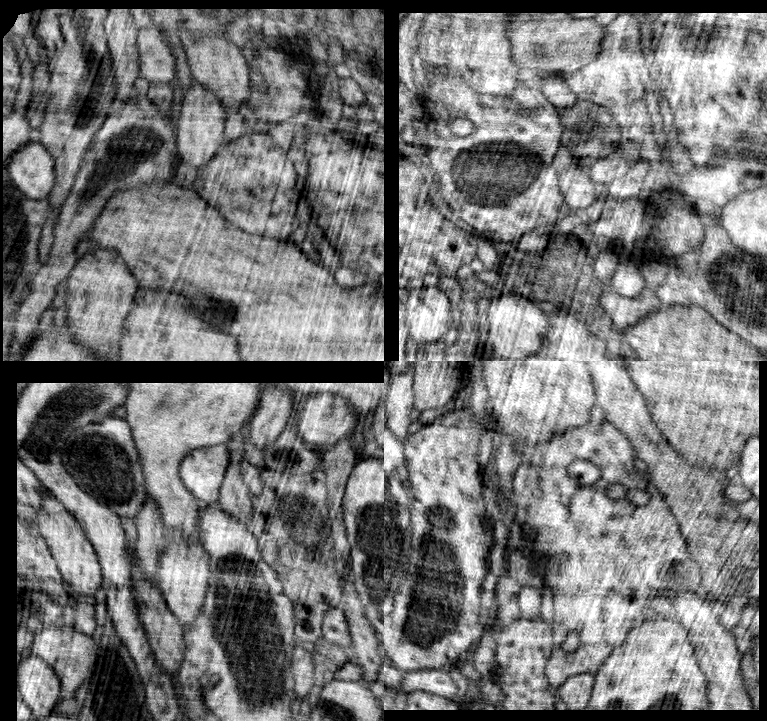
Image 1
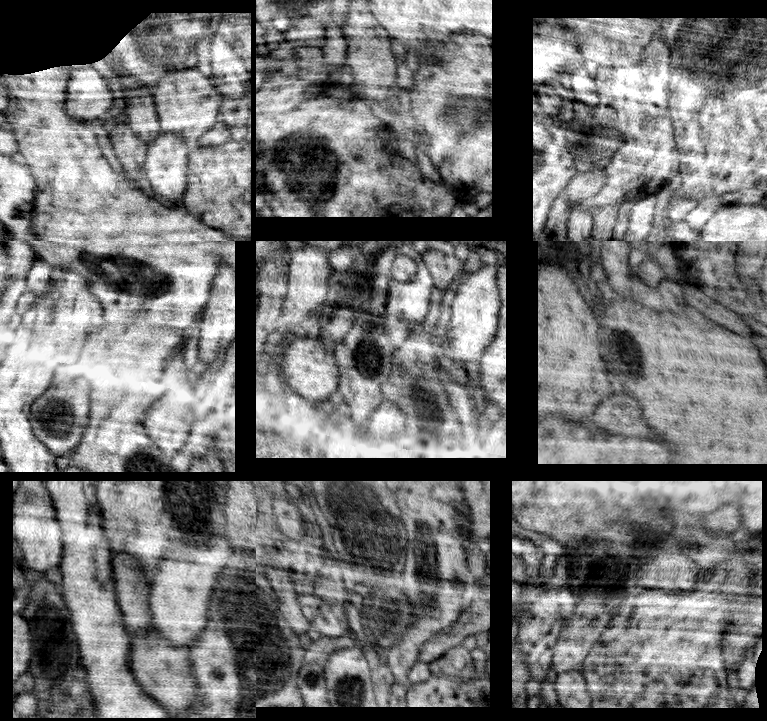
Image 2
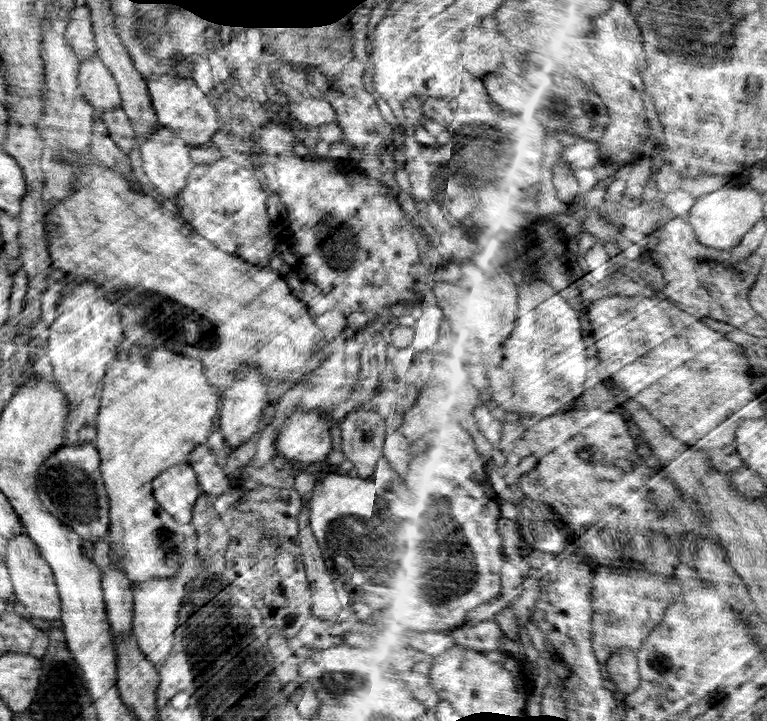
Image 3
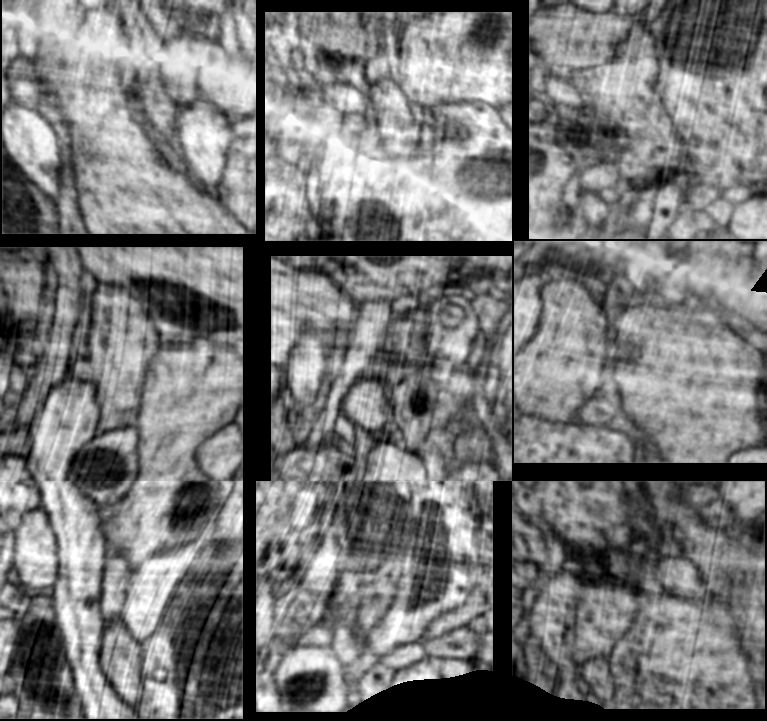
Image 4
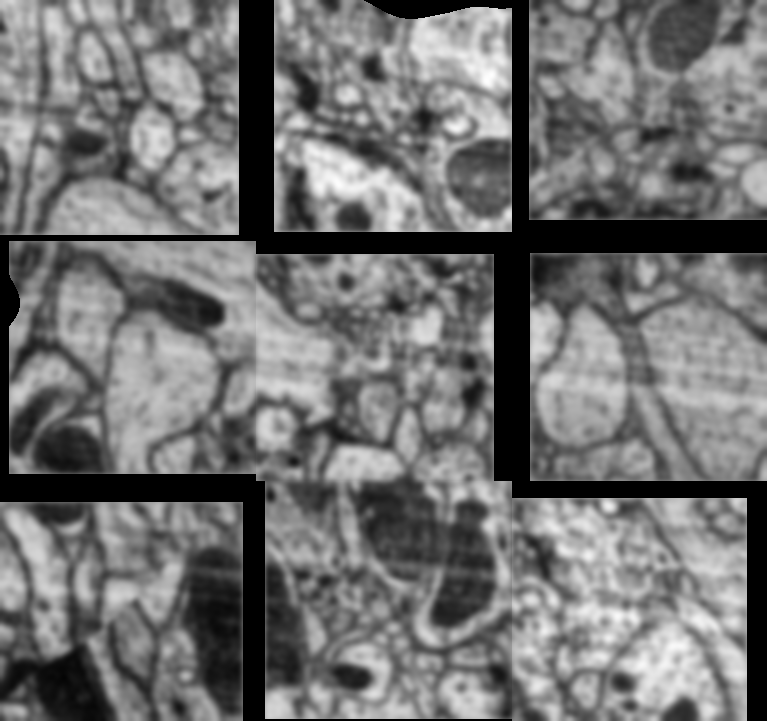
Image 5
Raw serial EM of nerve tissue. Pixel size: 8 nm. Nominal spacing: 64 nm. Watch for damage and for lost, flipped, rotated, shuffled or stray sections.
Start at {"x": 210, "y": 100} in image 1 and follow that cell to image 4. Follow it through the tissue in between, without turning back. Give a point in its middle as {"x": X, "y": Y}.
{"x": 205, "y": 133}

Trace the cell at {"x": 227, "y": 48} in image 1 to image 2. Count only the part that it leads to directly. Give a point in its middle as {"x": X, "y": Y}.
{"x": 185, "y": 103}

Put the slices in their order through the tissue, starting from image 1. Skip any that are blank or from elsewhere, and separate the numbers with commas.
1, 5, 3, 4, 2

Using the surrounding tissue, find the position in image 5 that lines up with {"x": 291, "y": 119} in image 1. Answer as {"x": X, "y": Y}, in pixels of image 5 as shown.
{"x": 285, "y": 126}

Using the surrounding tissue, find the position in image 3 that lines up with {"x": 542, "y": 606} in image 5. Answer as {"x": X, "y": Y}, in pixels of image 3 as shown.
{"x": 568, "y": 573}

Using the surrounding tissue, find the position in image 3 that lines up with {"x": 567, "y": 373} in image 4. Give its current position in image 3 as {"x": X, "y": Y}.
{"x": 548, "y": 364}

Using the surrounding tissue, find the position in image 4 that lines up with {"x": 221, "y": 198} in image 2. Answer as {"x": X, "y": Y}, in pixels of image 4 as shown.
{"x": 272, "y": 223}

